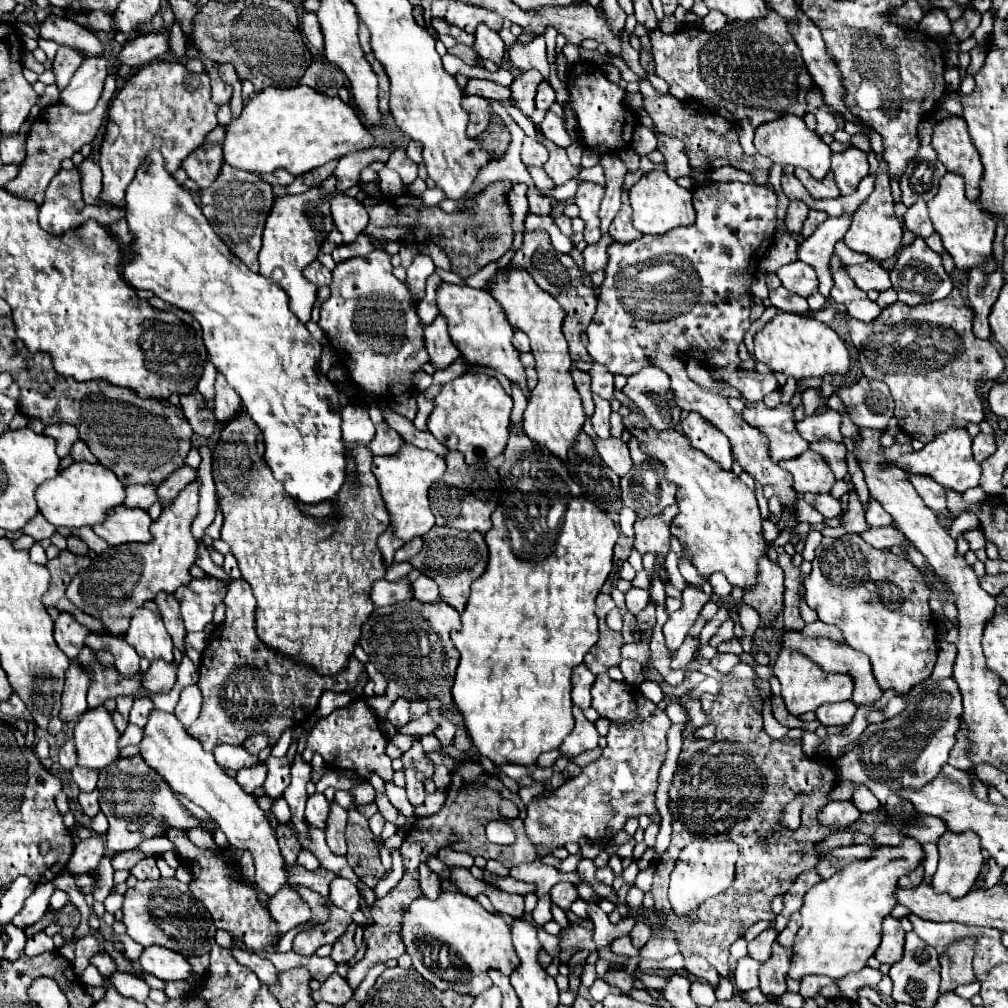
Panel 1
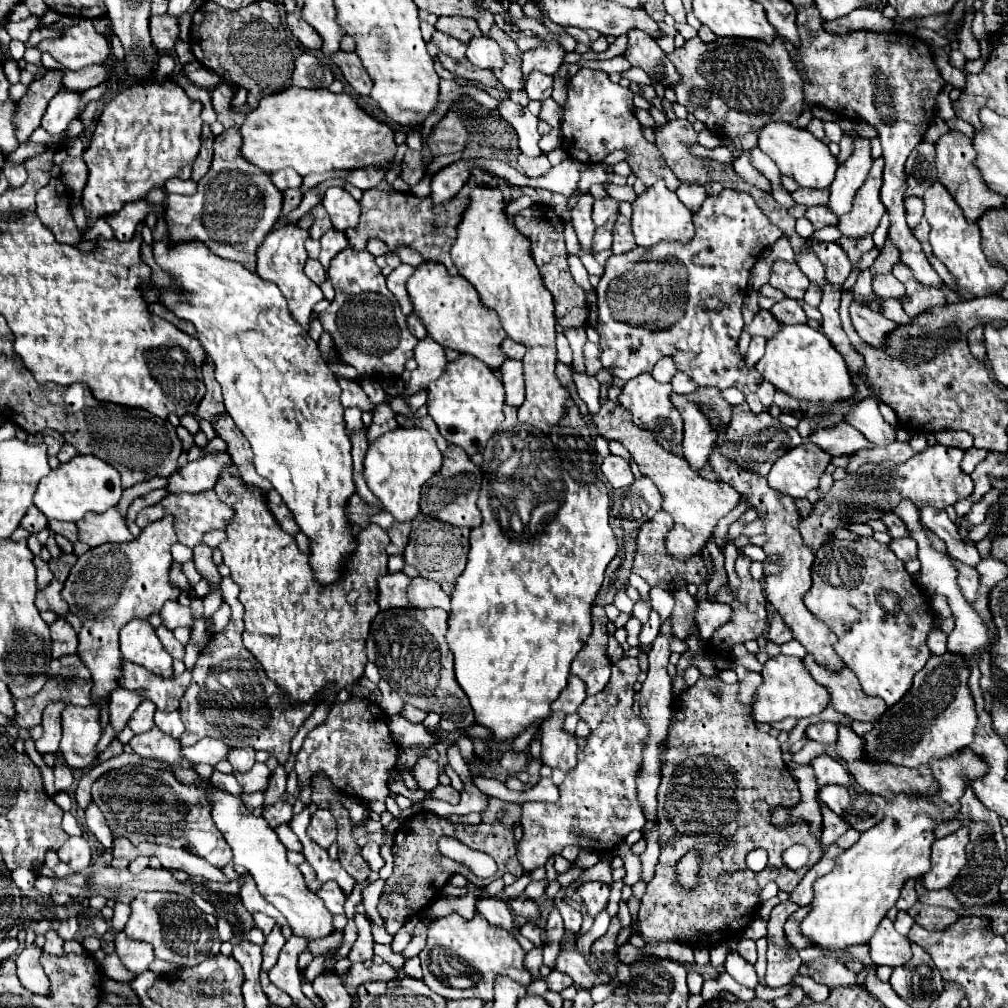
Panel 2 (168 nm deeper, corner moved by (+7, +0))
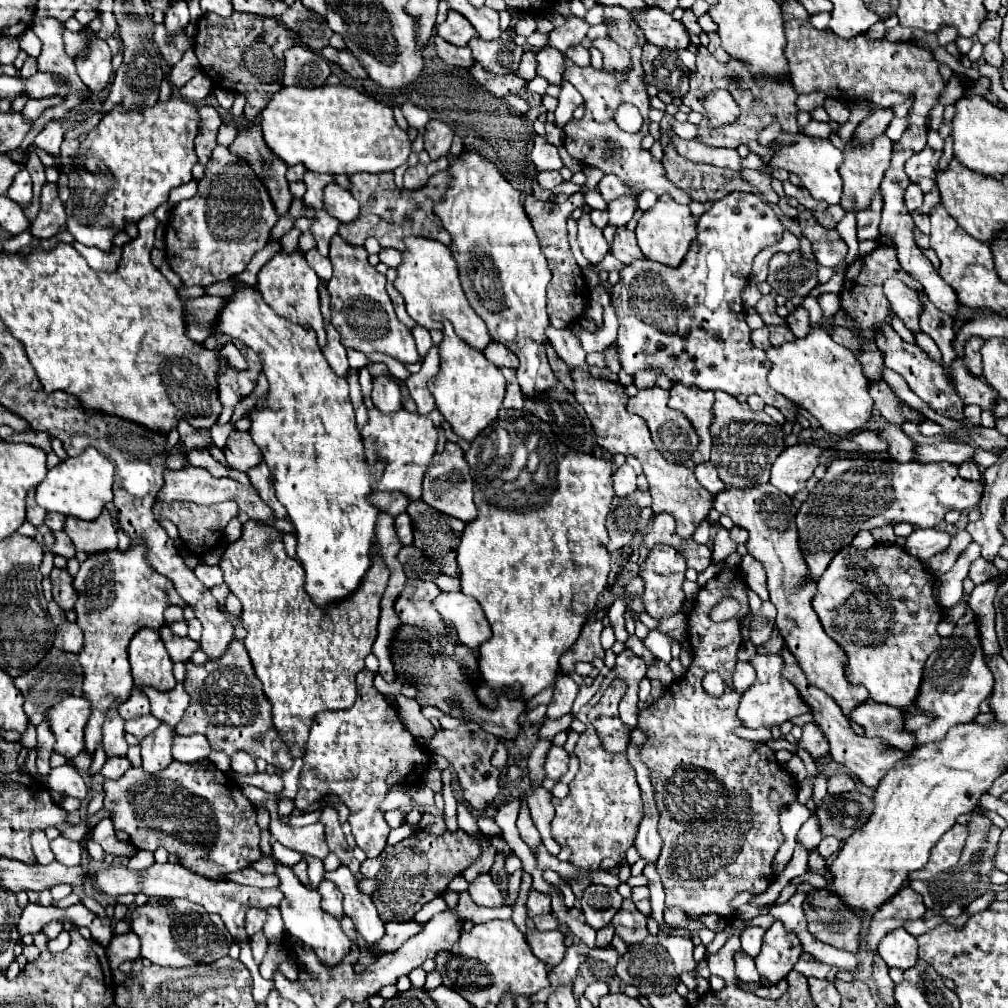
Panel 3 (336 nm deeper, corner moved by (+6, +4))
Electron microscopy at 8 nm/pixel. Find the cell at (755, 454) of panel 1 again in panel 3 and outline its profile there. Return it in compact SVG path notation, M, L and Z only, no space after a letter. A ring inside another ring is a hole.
M770 483L754 485L748 489L738 489L734 485L726 485L716 495L714 507L750 533L746 547L748 547L748 553L754 555L766 569L770 601L778 609L776 625L778 625L782 637L786 639L786 647L798 659L808 681L814 687L828 693L842 707L844 715L848 715L856 705L860 705L868 697L868 693L866 693L866 689L862 689L862 685L848 683L848 679L844 675L844 667L842 667L846 661L844 651L832 637L826 635L822 623L818 621L818 617L810 605L810 601L816 593L816 581L810 579L810 569L808 569L802 549L800 549L798 529L794 523L796 507L792 505L790 497L780 493Z

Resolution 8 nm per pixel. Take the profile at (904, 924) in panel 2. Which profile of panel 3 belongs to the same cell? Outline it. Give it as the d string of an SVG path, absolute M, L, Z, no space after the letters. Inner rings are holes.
M916 919L916 921L906 921L904 923L904 929L910 933L910 935L922 935L922 933L926 933L926 931L930 931L932 929L932 923L930 921L926 921L926 919Z

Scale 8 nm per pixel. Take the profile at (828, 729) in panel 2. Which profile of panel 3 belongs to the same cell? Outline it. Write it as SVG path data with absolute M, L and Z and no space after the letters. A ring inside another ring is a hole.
M806 723L804 725L804 733L802 733L802 739L798 741L814 759L822 759L824 755L828 755L828 739L824 735L824 731L814 723Z

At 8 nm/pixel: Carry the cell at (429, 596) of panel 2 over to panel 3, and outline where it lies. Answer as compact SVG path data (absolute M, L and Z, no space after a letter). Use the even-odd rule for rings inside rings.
M442 591L434 601L432 607L442 615L442 621L454 629L460 643L468 645L470 649L478 649L486 639L490 639L490 625L472 597L460 591Z

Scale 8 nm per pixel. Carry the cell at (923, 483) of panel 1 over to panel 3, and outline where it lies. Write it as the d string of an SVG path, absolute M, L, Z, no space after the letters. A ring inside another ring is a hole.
M976 559L976 561L972 561L972 565L970 565L970 579L974 581L974 585L980 585L980 583L984 583L984 581L988 581L992 575L996 575L996 573L1000 573L994 565L990 565L986 559Z

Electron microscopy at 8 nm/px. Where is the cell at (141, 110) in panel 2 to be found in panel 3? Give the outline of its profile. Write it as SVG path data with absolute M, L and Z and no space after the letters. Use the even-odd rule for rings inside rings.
M174 95L168 101L158 101L148 109L124 109L118 105L106 113L96 129L90 131L80 143L80 149L74 157L74 169L68 175L72 195L64 205L68 213L68 231L76 237L76 241L86 247L98 247L104 251L110 249L112 235L122 231L126 221L136 223L144 215L150 215L168 199L170 189L188 183L192 179L192 167L198 163L194 151L198 123L200 117L196 105Z

